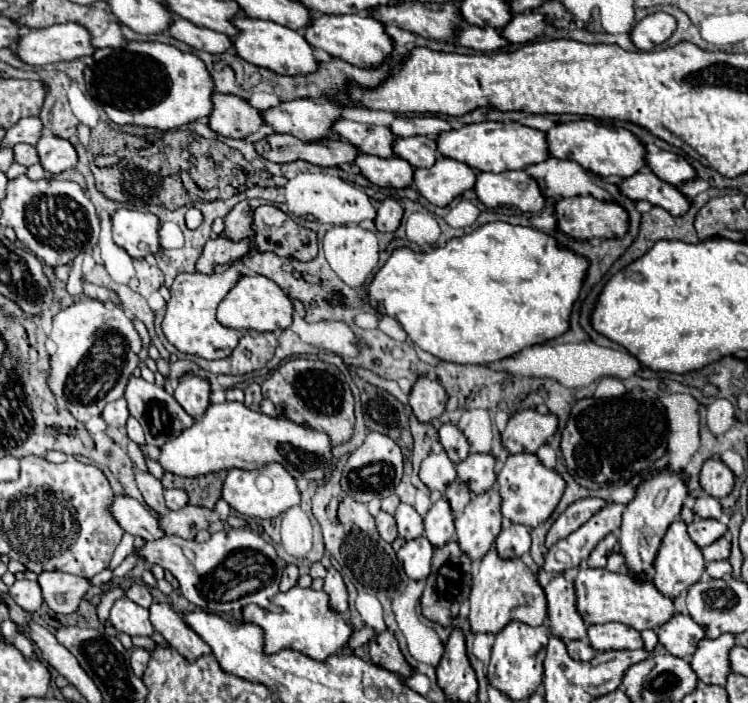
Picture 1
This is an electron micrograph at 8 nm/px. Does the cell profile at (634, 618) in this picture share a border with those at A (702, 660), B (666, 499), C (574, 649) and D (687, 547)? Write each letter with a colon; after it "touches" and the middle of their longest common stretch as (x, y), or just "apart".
A: apart
B: touches (636, 577)
C: apart
D: touches (659, 591)

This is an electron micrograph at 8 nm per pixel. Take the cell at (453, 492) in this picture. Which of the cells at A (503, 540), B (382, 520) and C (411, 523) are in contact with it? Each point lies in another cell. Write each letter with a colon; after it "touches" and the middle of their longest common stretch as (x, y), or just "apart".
A: apart
B: apart
C: apart

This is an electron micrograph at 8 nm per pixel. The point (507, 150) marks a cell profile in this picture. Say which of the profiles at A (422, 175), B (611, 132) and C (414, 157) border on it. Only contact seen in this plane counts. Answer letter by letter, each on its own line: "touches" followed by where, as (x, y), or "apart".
A: touches (458, 161)
B: touches (546, 142)
C: touches (436, 147)

